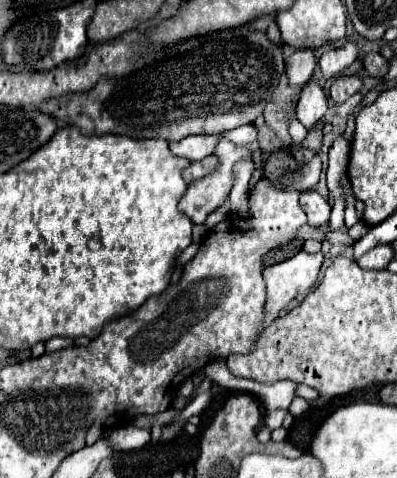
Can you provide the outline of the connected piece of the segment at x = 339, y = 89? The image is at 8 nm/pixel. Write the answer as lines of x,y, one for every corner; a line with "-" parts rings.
338,75
334,77
332,81
332,87
330,87
330,99
336,107
340,107
350,95
354,95
356,91
360,91
362,83
358,77
354,75

